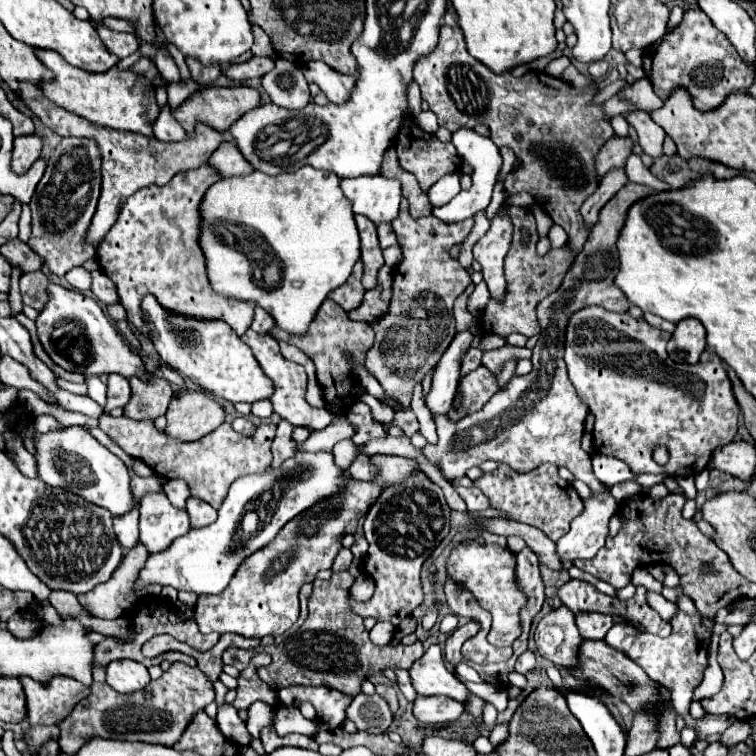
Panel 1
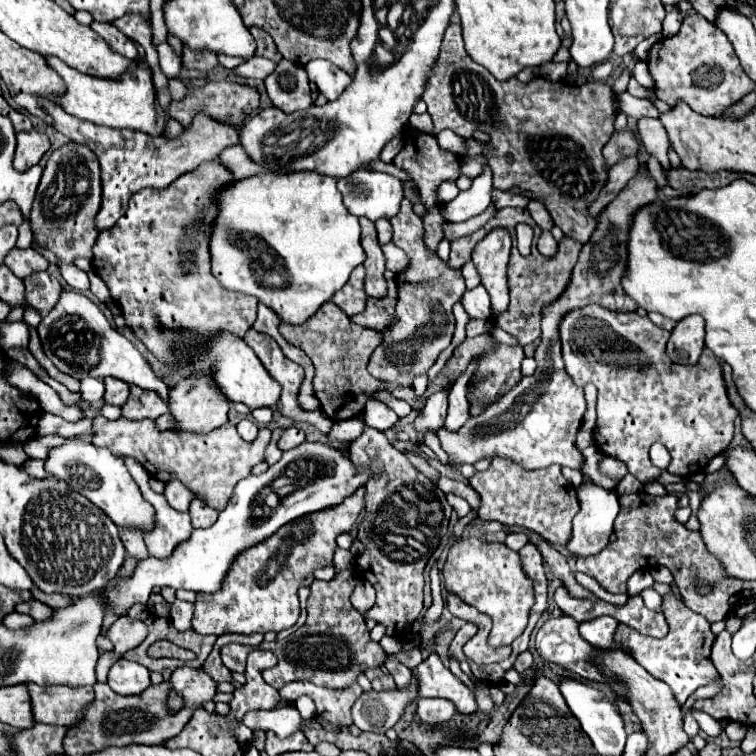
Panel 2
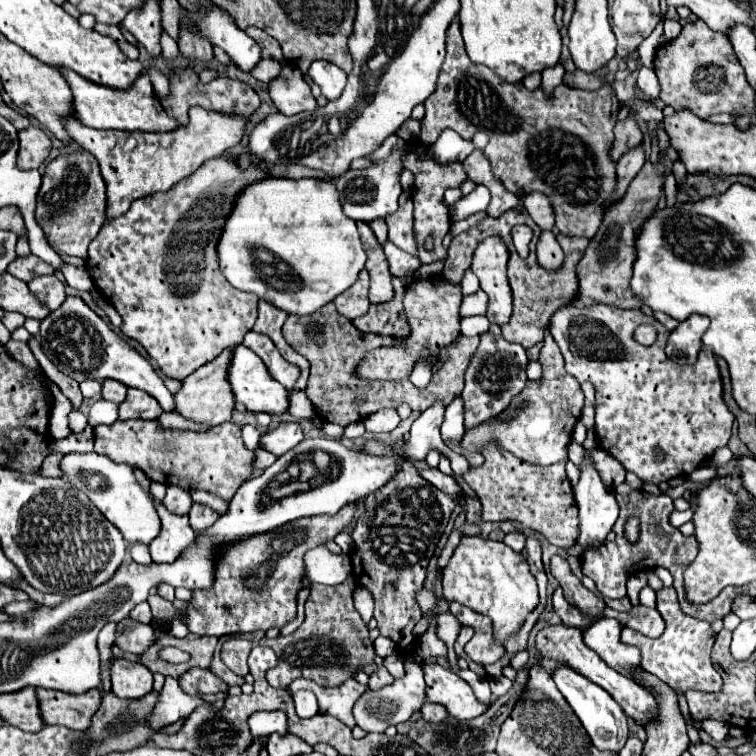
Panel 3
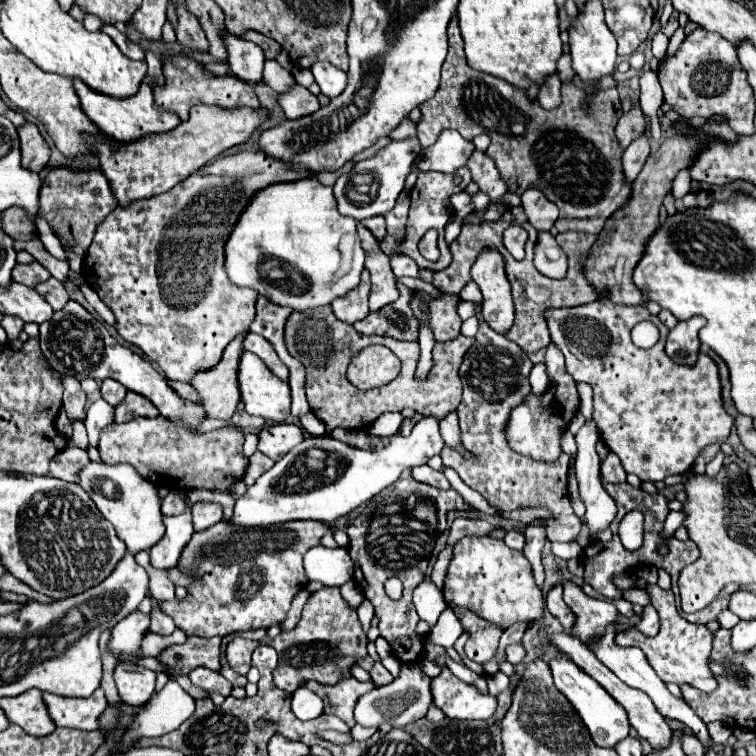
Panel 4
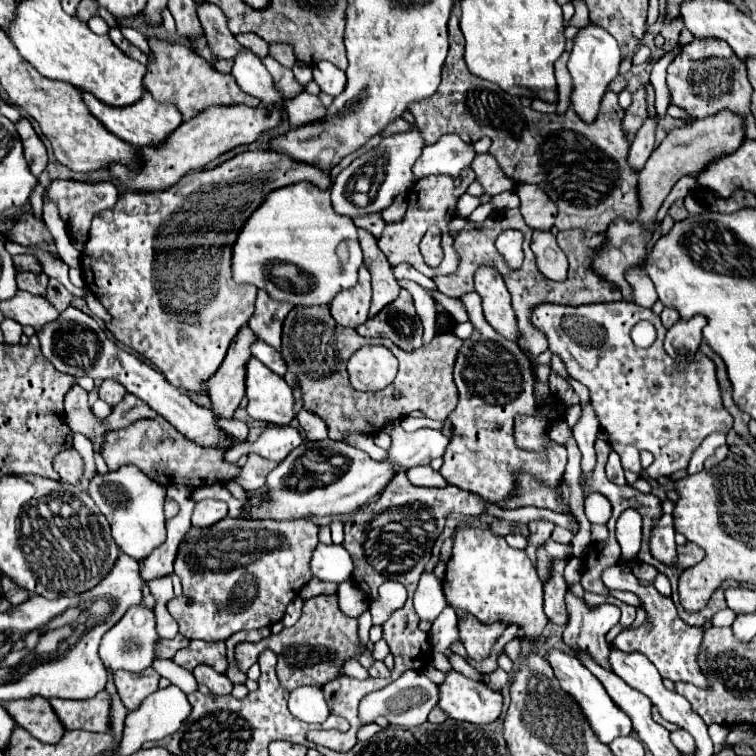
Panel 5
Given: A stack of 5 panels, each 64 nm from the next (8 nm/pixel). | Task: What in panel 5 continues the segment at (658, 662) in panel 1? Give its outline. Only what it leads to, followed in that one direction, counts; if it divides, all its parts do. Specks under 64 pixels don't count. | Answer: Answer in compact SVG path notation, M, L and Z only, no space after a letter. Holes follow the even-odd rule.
M614 566L614 568L604 570L602 580L610 590L620 588L620 590L628 590L628 592L636 594L642 602L640 607L646 613L646 619L642 626L622 630L614 638L612 644L618 650L624 650L624 652L636 650L636 652L642 652L644 656L648 656L648 660L658 668L662 678L668 678L672 682L688 682L688 684L694 684L698 688L708 688L708 680L706 680L706 676L704 676L704 672L700 670L700 664L698 664L698 652L700 652L700 646L702 646L702 640L704 640L704 628L684 624L682 618L676 612L672 598L662 596L660 592L656 592L654 586L640 586L638 578L634 578L632 572L624 572L624 566ZM650 592L656 592L656 596L653 596L653 593Z

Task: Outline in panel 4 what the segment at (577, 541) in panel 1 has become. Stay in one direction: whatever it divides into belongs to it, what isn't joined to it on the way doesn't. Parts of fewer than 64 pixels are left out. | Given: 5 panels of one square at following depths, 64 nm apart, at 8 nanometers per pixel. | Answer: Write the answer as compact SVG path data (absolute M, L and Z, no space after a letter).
M586 422L582 426L582 430L576 434L578 456L576 456L574 468L576 468L576 478L578 478L578 494L580 494L580 500L586 506L584 522L588 526L588 530L590 530L590 542L596 542L598 532L606 530L612 524L612 520L616 518L616 504L614 504L614 500L610 498L610 494L604 490L604 486L600 482L600 456L596 452L598 440L600 440L600 436L598 436L598 428L596 428L594 422Z

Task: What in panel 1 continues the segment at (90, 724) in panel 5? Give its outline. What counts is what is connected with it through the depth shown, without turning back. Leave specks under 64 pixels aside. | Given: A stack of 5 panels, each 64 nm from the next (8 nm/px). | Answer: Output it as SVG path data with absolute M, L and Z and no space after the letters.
M30 676L18 680L26 692L26 720L30 726L50 726L64 720L74 704L90 694L90 688L68 676L52 676L46 682Z

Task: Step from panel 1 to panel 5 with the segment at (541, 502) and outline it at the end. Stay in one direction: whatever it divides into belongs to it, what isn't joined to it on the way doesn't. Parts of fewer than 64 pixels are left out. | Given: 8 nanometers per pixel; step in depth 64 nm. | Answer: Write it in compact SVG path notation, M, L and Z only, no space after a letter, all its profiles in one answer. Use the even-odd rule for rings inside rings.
M468 292L460 296L460 300L474 324L474 334L460 348L454 366L454 382L460 398L458 406L448 416L454 424L454 436L444 452L440 474L448 480L448 484L480 494L494 504L512 498L520 490L520 474L530 474L556 492L566 470L566 448L554 442L554 448L550 448L546 456L534 456L532 452L518 450L512 438L514 418L518 414L530 414L536 408L536 400L532 396L532 362L516 342L498 336L490 324L486 324L478 292ZM556 526L550 538L552 538L554 542L562 542L562 544L570 544L570 542L572 542L572 538L574 538L574 532L572 532L572 530L568 530L568 528L560 528L560 526Z

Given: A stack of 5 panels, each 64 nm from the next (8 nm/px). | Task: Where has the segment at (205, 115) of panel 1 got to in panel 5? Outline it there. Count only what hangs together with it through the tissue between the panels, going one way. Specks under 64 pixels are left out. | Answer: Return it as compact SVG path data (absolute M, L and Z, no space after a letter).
M148 36L148 44L154 52L154 60L147 64L144 87L156 102L160 104L174 104L184 120L190 120L200 110L220 104L220 106L232 106L232 104L246 104L246 106L258 106L260 100L246 94L234 80L232 74L220 74L212 68L210 62L196 56L192 50L180 46L180 44L168 44L154 36Z

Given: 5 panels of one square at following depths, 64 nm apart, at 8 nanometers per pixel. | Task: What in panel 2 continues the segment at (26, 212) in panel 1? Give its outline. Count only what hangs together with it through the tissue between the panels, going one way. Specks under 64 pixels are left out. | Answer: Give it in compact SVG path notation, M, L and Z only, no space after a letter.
M22 220L22 224L18 226L18 232L20 232L20 236L18 236L18 242L16 242L16 246L20 246L20 248L28 248L30 244L32 244L32 230L30 230L30 224L28 224L30 220Z

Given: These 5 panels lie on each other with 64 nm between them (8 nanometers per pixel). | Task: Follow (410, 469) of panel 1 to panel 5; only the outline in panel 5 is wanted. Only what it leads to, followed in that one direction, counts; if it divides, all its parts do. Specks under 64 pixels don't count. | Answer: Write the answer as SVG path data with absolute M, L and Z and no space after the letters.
M224 518L210 528L190 528L186 540L178 548L174 562L174 574L180 576L184 596L172 598L168 602L168 612L178 622L180 632L186 638L200 640L226 640L240 630L256 630L272 626L282 620L286 606L296 598L294 588L302 588L310 582L312 574L308 568L312 550L318 544L320 526L312 520L242 520L242 518Z

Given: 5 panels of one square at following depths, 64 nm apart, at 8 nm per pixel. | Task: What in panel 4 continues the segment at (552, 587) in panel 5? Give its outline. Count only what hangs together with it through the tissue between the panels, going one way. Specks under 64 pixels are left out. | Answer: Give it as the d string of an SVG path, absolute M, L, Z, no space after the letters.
M562 584L554 586L548 596L546 596L546 604L548 604L548 610L562 622L564 626L564 632L570 632L576 624L576 614L566 606L566 602L563 600L563 587Z

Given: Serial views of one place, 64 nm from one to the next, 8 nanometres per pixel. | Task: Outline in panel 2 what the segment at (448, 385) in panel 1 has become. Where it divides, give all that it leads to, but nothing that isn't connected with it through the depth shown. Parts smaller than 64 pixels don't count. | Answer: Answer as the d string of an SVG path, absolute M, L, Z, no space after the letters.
M442 388L440 392L434 392L426 398L424 414L420 418L416 418L416 422L414 422L414 426L418 430L418 442L422 442L422 434L426 430L436 432L444 424L446 410L448 410L448 394L450 394L450 390Z

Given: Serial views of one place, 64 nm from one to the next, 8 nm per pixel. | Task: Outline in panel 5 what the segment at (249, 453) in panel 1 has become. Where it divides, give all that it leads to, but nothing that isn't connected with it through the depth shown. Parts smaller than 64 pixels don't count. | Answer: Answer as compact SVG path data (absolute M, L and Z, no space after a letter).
M162 416L154 420L136 420L134 424L106 432L102 444L102 458L110 470L118 470L122 464L134 464L140 468L150 480L162 486L212 486L212 484L228 484L240 474L240 466L224 460L226 450L222 448L206 448L186 436L182 436L170 422Z

